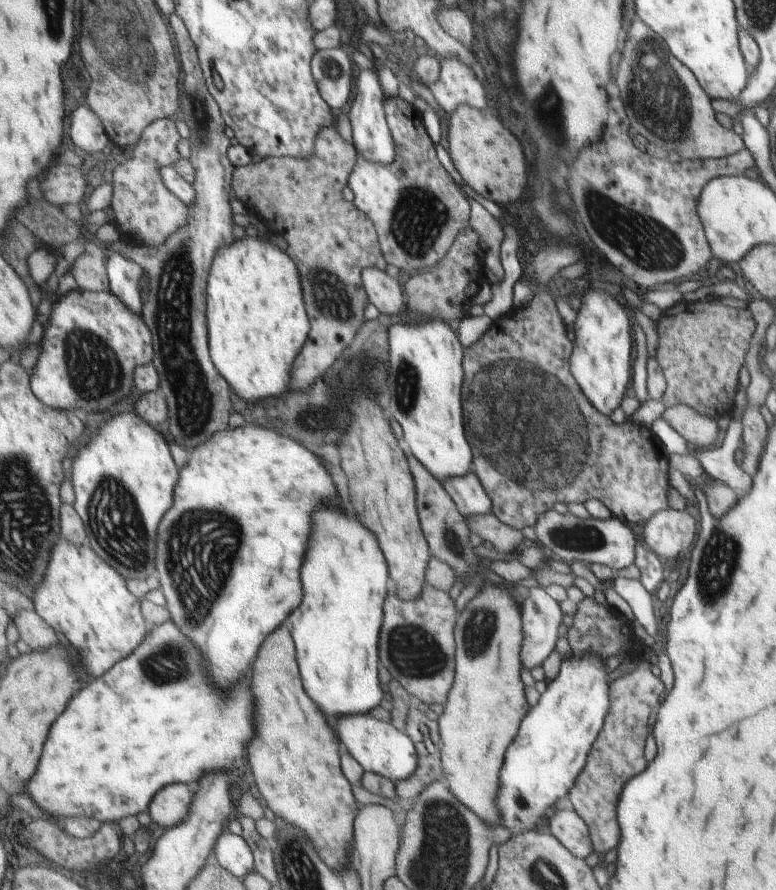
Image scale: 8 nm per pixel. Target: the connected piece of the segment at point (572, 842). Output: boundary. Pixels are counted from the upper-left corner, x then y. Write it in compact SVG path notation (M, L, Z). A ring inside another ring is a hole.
M563 808L551 813L546 831L581 859L587 858L594 850L587 826L573 810Z

